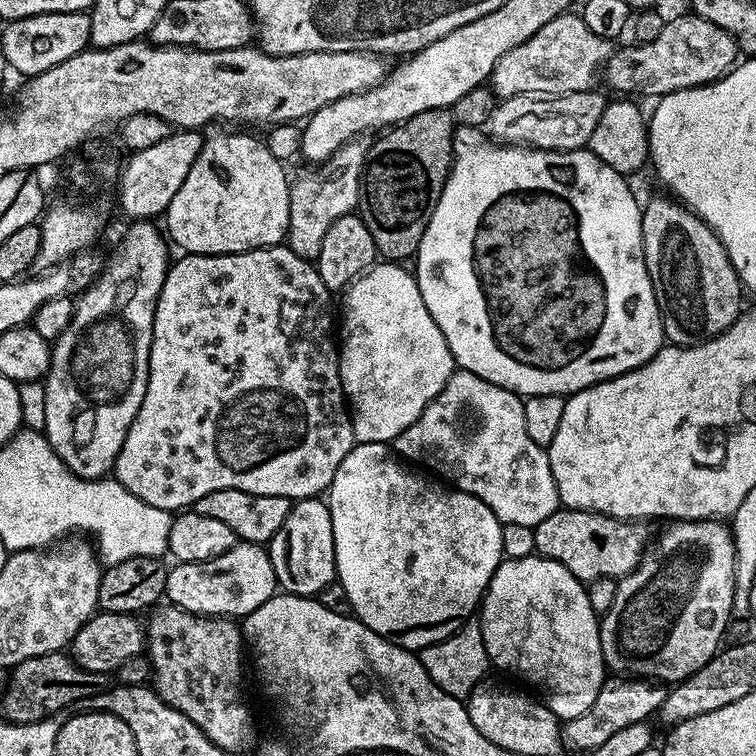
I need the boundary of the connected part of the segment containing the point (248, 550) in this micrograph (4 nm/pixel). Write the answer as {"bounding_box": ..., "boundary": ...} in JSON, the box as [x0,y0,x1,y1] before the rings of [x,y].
{"bounding_box":[164,542,278,618],"boundary":[[[238,542],[226,554],[202,562],[173,563],[168,569],[164,596],[175,608],[193,612],[195,616],[243,618],[250,615],[262,602],[277,595],[278,585],[274,566],[263,544]]]}

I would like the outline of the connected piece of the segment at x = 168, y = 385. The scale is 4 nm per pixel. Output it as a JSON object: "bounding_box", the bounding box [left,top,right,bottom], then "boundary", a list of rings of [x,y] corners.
{"bounding_box":[114,246,354,514],"boundary":[[[287,246],[255,248],[249,252],[235,252],[234,254],[226,254],[225,256],[194,256],[184,254],[181,257],[181,260],[177,264],[175,261],[169,267],[162,290],[158,294],[158,302],[154,310],[154,326],[152,327],[152,345],[150,346],[150,366],[148,367],[146,398],[142,398],[142,406],[138,410],[138,414],[134,418],[134,422],[130,426],[126,438],[122,442],[122,450],[118,450],[114,478],[122,486],[126,486],[126,490],[130,490],[130,494],[134,494],[134,498],[138,498],[150,506],[158,506],[158,510],[166,510],[173,514],[179,513],[181,510],[191,509],[198,502],[198,498],[210,494],[210,490],[246,490],[246,494],[274,494],[293,502],[316,498],[321,494],[327,493],[328,487],[332,485],[332,479],[338,470],[338,466],[342,466],[342,458],[346,458],[346,454],[350,454],[350,450],[354,447],[354,437],[352,434],[352,417],[349,409],[346,407],[344,387],[340,381],[340,353],[337,341],[334,339],[333,293],[322,282],[315,263],[302,259],[298,254],[294,254],[294,250],[290,250]]]}

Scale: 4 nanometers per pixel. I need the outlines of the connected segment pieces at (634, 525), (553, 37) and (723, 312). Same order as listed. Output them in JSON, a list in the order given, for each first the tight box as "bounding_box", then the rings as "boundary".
[{"bounding_box":[531,508,650,582],"boundary":[[[557,508],[546,522],[542,522],[531,533],[536,543],[535,551],[546,560],[562,562],[574,578],[585,582],[594,578],[629,576],[638,566],[650,544],[649,525],[644,522],[619,520],[601,512],[587,512],[577,508]]]},{"bounding_box":[490,10,614,100],"boundary":[[[569,10],[558,18],[550,18],[538,34],[526,38],[522,46],[514,46],[502,54],[490,77],[490,87],[500,100],[515,96],[561,96],[571,92],[587,92],[608,66],[614,51],[613,41],[602,38],[586,26],[583,15]]]},{"bounding_box":[640,196,742,346],"boundary":[[[656,196],[649,204],[645,203],[640,214],[646,270],[660,307],[665,337],[681,346],[701,344],[722,334],[739,318],[742,311],[742,285],[722,242],[716,236],[716,229],[699,220],[692,209],[685,208],[679,200],[664,196]]]}]

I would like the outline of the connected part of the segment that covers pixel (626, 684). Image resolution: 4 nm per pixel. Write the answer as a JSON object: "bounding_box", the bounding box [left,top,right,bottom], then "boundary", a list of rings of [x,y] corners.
{"bounding_box":[563,678,668,754],"boundary":[[[651,678],[605,679],[598,690],[598,698],[594,698],[594,706],[590,706],[586,714],[578,714],[578,718],[563,721],[563,747],[577,748],[580,754],[587,754],[602,746],[602,742],[606,742],[613,734],[618,734],[618,730],[626,730],[626,726],[643,724],[649,718],[655,717],[667,696],[668,688]]]}

